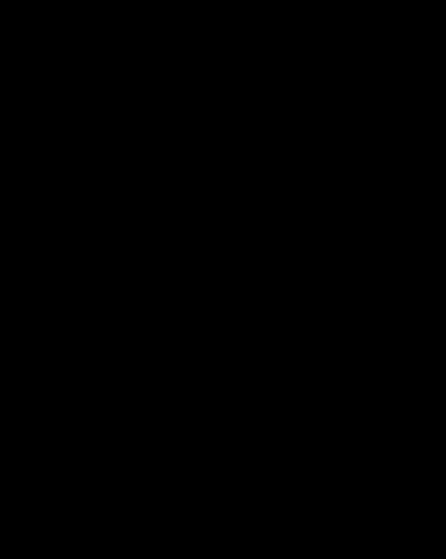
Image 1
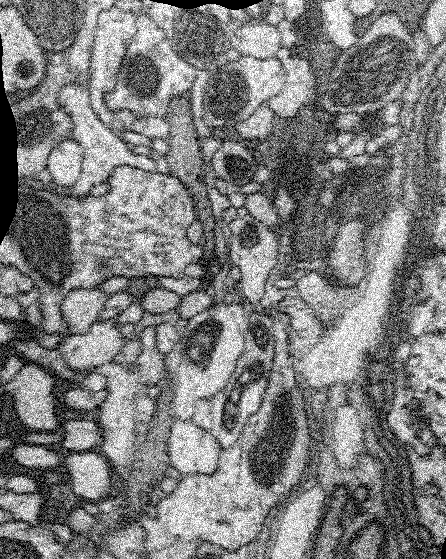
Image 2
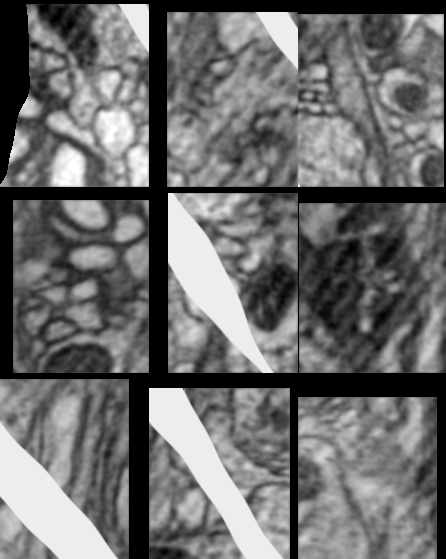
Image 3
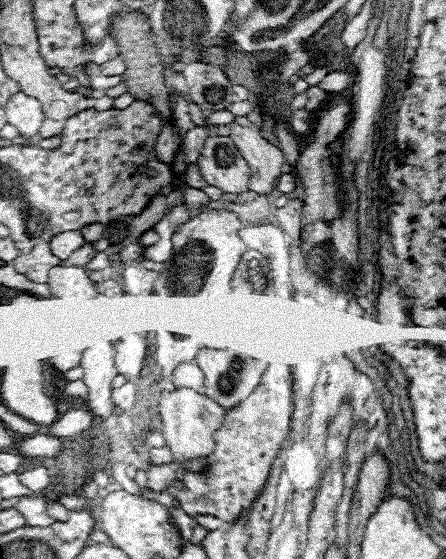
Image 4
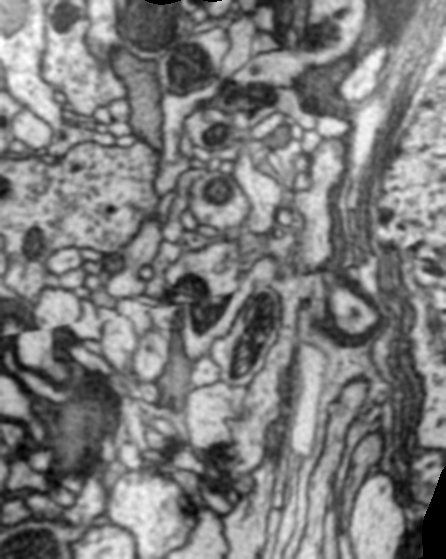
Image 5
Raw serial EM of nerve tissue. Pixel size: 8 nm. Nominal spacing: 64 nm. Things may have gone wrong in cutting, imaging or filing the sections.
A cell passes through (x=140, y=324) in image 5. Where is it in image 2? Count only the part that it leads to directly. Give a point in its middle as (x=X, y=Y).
(x=130, y=353)

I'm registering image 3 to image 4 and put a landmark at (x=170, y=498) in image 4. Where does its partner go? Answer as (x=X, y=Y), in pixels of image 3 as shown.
(x=228, y=107)

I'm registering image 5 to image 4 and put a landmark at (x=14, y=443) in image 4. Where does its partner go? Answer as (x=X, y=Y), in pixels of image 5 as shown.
(x=21, y=408)

